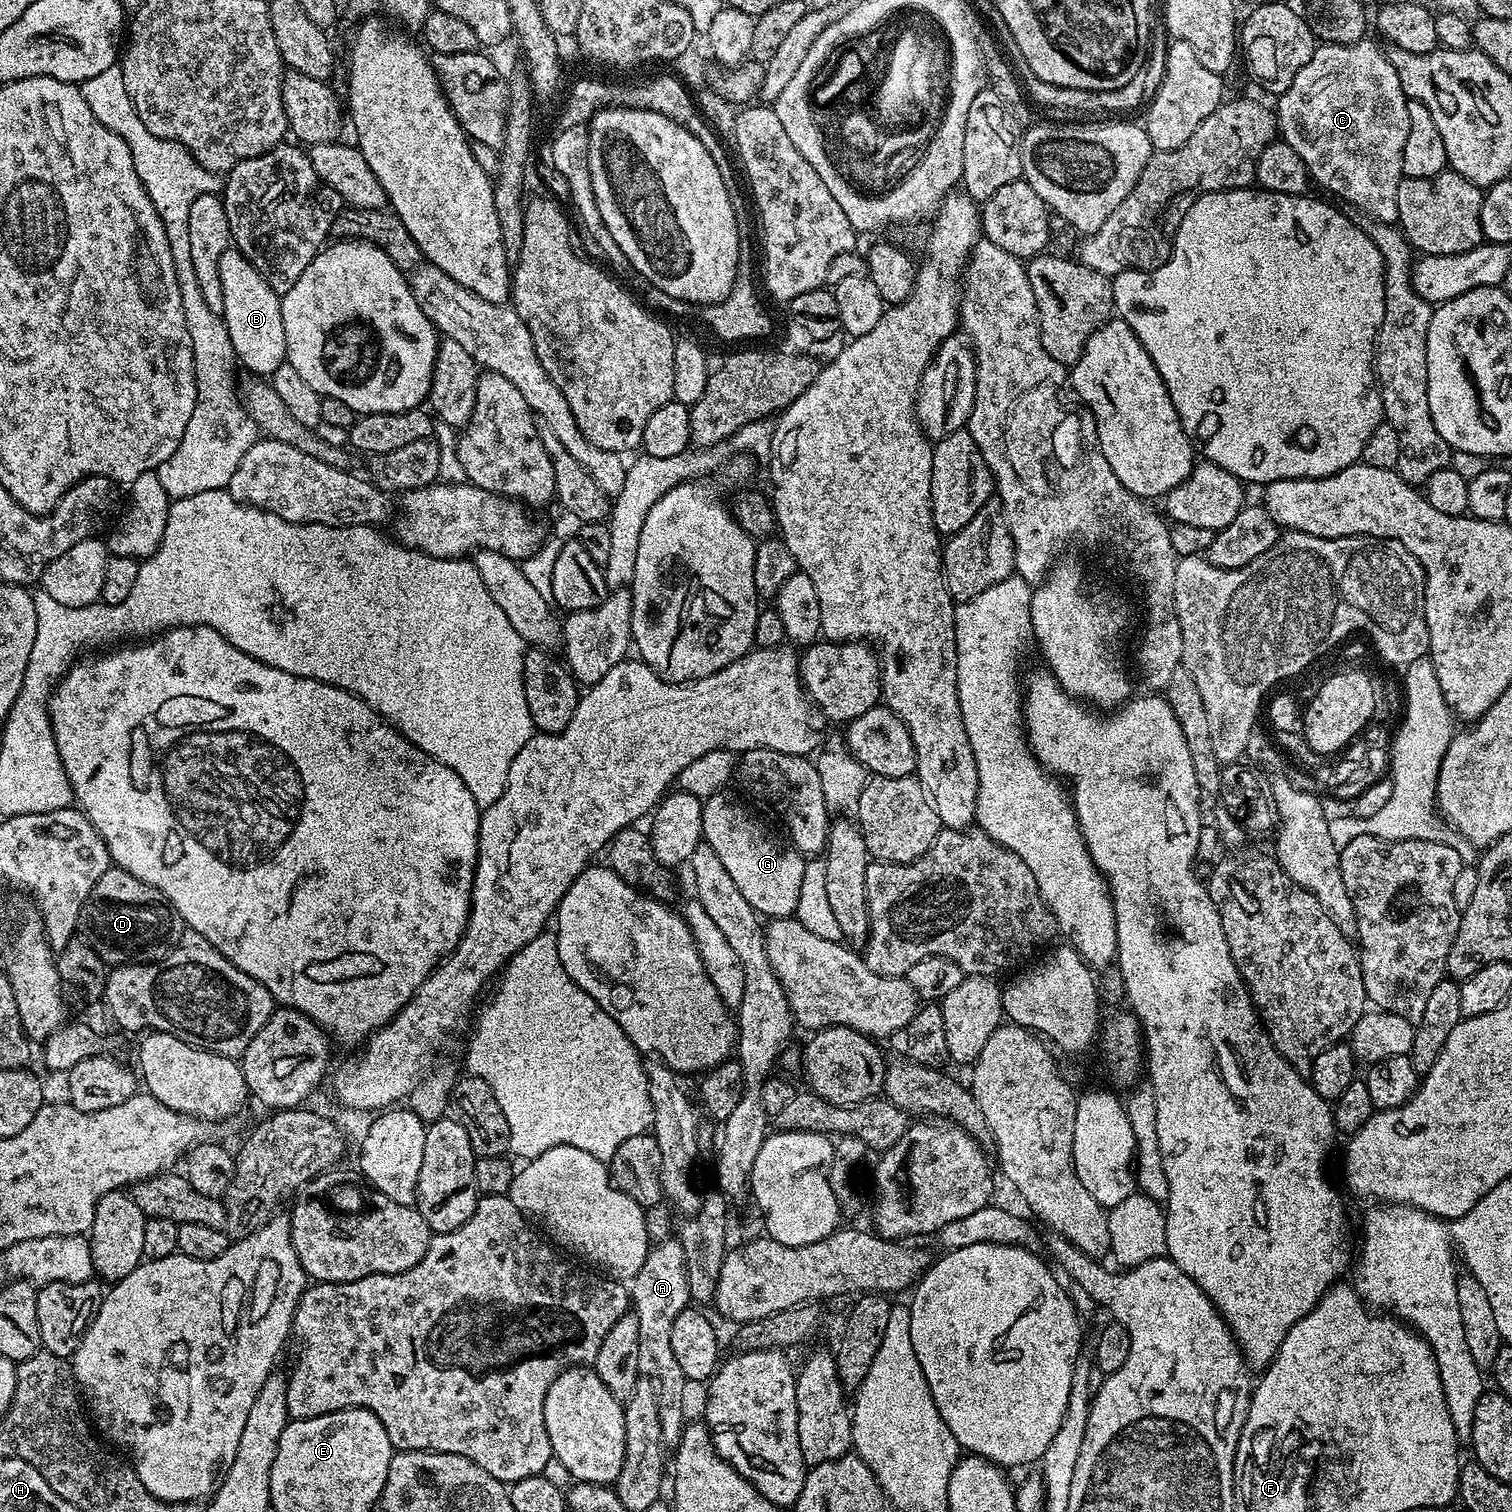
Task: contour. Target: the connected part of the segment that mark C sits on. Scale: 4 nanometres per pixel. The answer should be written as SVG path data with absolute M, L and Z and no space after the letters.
M1371 38L1353 44L1321 43L1314 58L1294 74L1294 82L1279 93L1277 100L1280 101L1274 104L1274 111L1279 135L1305 162L1309 177L1326 191L1333 192L1337 201L1345 200L1365 212L1369 221L1396 224L1398 186L1405 179L1402 150L1410 135L1410 110L1409 99L1404 95L1402 82L1398 82L1398 74L1394 74L1394 66L1390 66L1387 51L1376 48Z

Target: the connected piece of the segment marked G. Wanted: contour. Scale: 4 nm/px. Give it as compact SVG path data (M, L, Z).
M717 794L707 797L703 801L704 813L702 814L702 840L718 854L722 866L726 866L730 878L738 885L742 898L750 902L750 906L764 918L777 916L792 916L798 906L798 894L802 894L802 878L804 877L805 857L797 848L792 847L787 839L779 840L776 836L768 836L768 828L747 808L736 800L731 800L728 794Z

